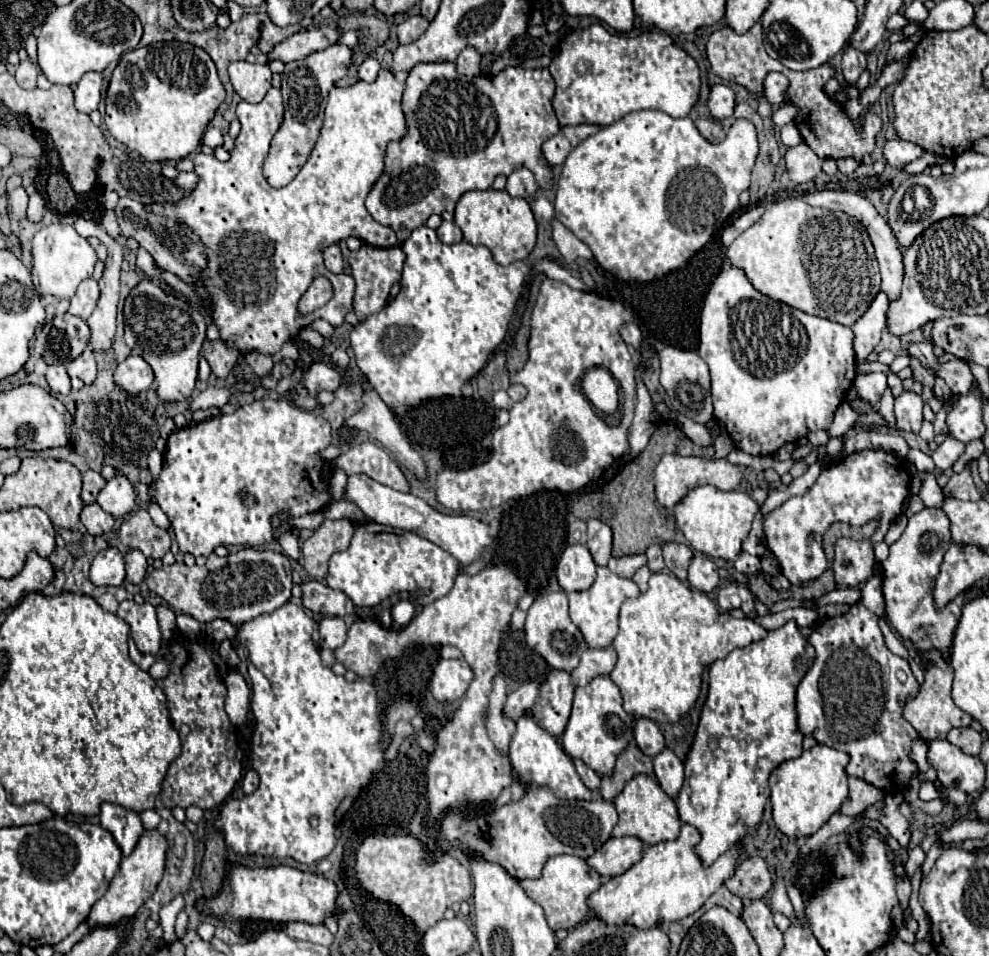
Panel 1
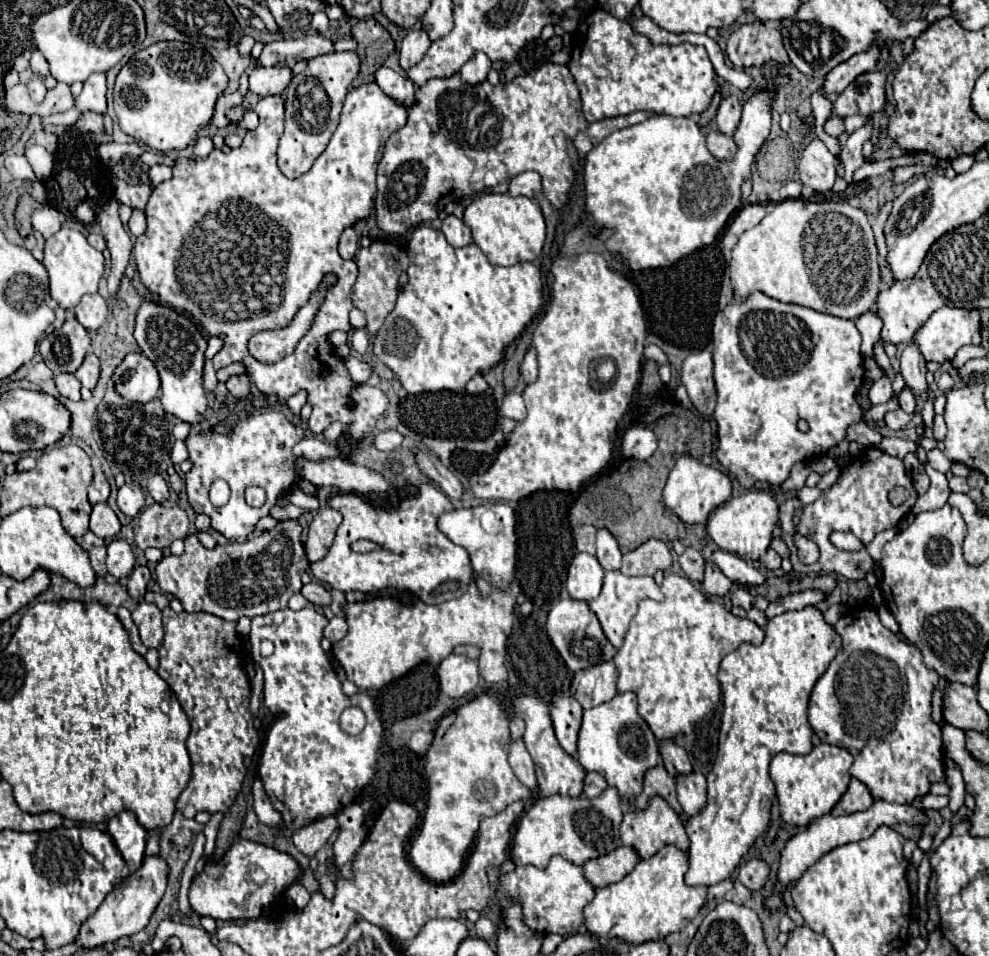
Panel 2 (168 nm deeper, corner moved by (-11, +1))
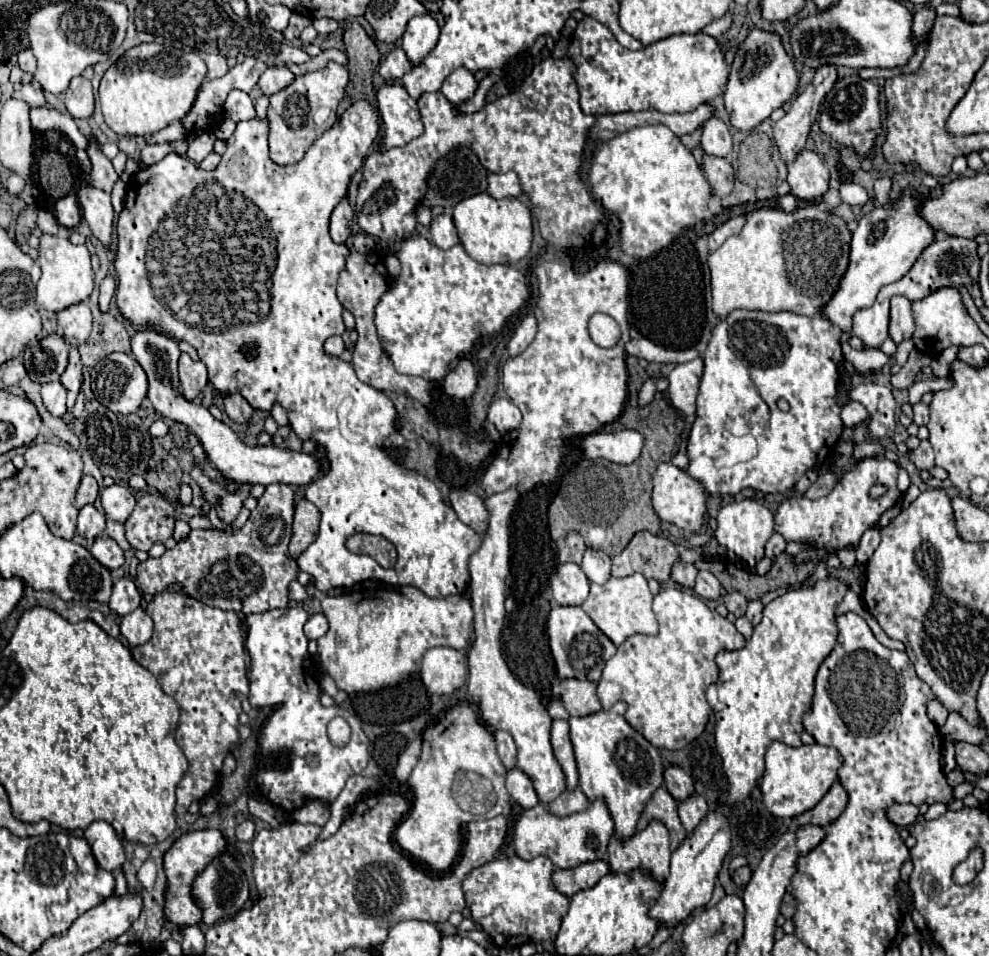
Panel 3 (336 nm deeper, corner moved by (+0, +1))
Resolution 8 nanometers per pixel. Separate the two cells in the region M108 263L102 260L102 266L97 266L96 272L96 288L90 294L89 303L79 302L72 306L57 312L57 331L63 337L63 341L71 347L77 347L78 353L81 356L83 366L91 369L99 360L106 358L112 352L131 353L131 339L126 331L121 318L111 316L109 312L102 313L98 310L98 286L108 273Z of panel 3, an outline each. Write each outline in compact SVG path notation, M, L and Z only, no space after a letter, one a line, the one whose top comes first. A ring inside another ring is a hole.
M102 260L102 266L97 266L96 288L89 297L89 307L93 314L93 327L85 344L77 346L83 366L91 369L99 360L106 358L112 352L131 353L131 339L121 318L111 316L109 312L98 310L98 286L108 273L108 263Z
M79 302L57 312L57 331L71 347L87 342L93 327L89 303Z

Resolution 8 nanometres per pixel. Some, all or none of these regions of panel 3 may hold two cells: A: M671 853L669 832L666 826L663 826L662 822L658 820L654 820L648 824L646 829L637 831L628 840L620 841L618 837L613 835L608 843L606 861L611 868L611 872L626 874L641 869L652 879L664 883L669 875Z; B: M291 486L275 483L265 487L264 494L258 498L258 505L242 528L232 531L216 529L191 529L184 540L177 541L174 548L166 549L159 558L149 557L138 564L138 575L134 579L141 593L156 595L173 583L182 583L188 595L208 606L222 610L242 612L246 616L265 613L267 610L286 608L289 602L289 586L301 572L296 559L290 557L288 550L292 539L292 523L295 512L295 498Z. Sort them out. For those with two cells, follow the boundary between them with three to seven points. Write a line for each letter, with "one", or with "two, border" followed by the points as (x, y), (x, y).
A: one
B: one

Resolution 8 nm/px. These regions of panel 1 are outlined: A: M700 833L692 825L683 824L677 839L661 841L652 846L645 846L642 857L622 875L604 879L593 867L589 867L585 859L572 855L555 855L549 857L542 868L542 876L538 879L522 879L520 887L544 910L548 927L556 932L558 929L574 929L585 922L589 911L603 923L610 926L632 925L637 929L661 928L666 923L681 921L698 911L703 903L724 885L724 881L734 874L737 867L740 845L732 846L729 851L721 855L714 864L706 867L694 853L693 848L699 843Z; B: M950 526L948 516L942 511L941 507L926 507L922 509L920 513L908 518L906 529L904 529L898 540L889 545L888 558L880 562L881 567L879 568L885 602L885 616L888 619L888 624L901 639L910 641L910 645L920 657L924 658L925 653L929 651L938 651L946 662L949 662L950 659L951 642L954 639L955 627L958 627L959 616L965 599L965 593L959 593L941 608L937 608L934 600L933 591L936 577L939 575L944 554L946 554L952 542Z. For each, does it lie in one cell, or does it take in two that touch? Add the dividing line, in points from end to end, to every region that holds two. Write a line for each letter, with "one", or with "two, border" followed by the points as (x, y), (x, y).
A: two, border (604, 879), (588, 898), (589, 910)
B: one

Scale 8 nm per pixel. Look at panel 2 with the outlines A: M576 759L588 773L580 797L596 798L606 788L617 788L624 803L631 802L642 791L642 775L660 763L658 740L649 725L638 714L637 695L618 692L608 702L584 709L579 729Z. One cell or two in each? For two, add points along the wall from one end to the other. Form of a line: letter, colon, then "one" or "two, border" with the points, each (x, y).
A: two, border (587, 772), (596, 771), (606, 781), (608, 786)

